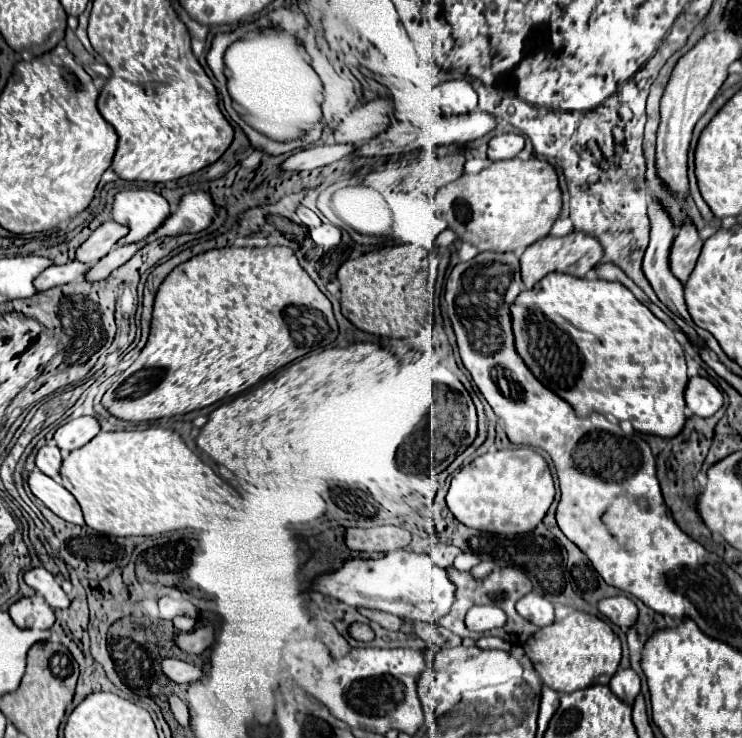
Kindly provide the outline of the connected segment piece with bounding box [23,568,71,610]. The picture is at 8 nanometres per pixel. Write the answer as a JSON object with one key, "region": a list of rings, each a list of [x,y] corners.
{"region":[[[31,568],[25,572],[25,582],[37,590],[37,594],[41,594],[47,604],[51,604],[51,608],[69,608],[71,600],[69,596],[63,592],[61,584],[57,582],[57,578],[45,570],[45,568]]]}

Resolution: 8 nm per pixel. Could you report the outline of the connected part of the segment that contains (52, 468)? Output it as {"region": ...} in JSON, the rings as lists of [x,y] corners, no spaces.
{"region":[[[51,440],[51,442],[47,442],[47,446],[43,446],[39,452],[37,452],[37,460],[35,460],[35,464],[37,464],[37,468],[43,472],[43,474],[47,474],[47,476],[51,476],[53,480],[57,480],[59,482],[59,464],[63,462],[63,458],[61,458],[61,450],[57,448],[57,444]]]}

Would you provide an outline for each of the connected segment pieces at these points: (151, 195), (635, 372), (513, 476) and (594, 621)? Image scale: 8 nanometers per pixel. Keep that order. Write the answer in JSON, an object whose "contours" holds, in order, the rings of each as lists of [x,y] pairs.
{"contours":[[[[123,190],[123,192],[119,192],[115,196],[115,204],[113,204],[113,220],[129,226],[129,234],[123,240],[119,240],[119,244],[139,242],[139,240],[147,238],[167,220],[169,214],[171,214],[169,212],[169,202],[153,190]]],[[[547,274],[533,290],[523,290],[511,306],[513,332],[519,356],[541,384],[567,400],[579,416],[593,410],[617,420],[629,420],[635,430],[661,438],[677,436],[687,422],[685,386],[687,366],[675,332],[655,318],[627,288],[605,280],[575,278],[571,274]]],[[[533,448],[497,450],[475,458],[453,476],[447,506],[459,522],[491,534],[527,534],[543,520],[555,498],[551,470]]],[[[581,610],[571,612],[563,620],[555,620],[551,626],[539,628],[535,632],[535,636],[531,636],[531,640],[527,640],[527,644],[523,648],[525,648],[525,654],[529,656],[535,672],[539,674],[541,682],[555,692],[575,692],[575,690],[595,686],[595,684],[609,684],[609,680],[617,672],[619,660],[621,660],[621,642],[617,638],[617,634],[611,630],[611,626],[605,620],[591,616],[587,612],[581,612]]]]}

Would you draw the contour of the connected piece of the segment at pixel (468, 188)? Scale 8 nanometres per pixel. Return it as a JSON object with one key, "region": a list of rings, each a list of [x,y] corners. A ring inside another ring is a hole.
{"region":[[[511,158],[511,160],[501,160],[501,162],[491,162],[487,168],[483,168],[479,174],[463,174],[455,182],[443,186],[437,196],[435,204],[449,222],[449,228],[457,232],[457,236],[463,242],[473,244],[481,252],[491,250],[491,252],[514,252],[517,256],[525,251],[527,246],[533,242],[539,242],[541,238],[549,236],[551,226],[561,214],[561,190],[557,182],[557,172],[547,160],[539,158]]]}

